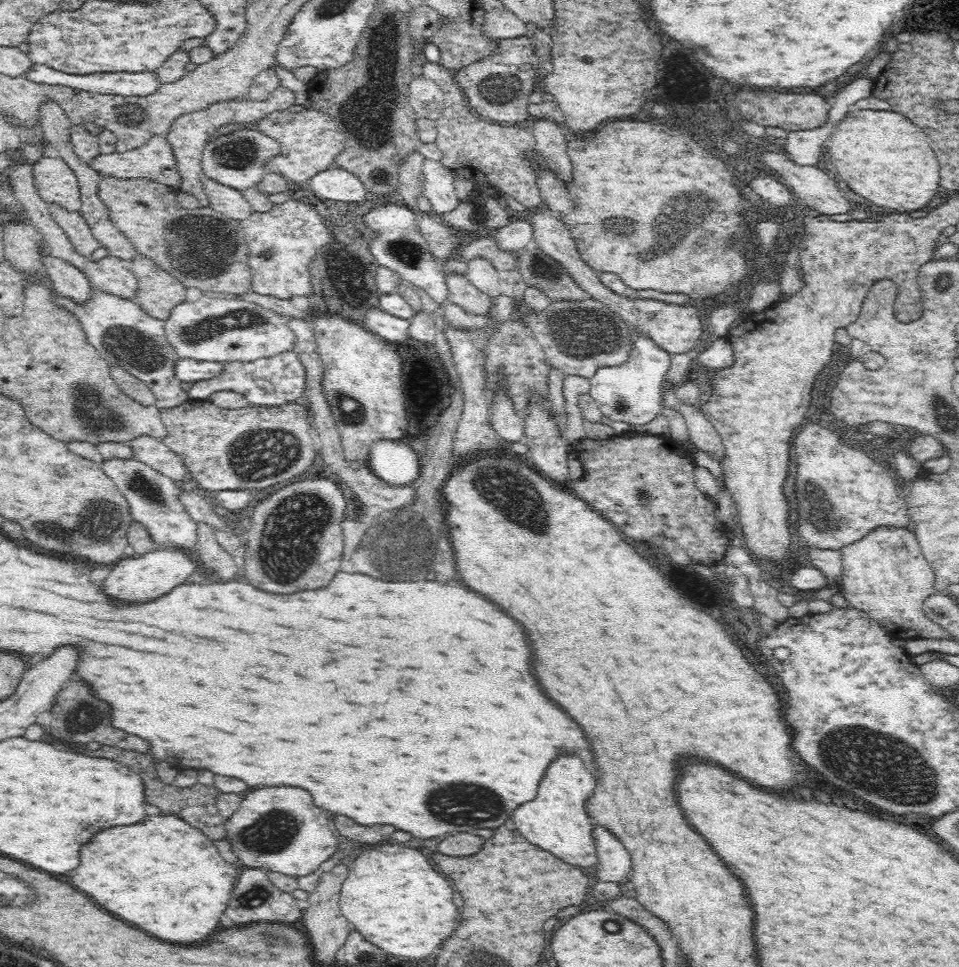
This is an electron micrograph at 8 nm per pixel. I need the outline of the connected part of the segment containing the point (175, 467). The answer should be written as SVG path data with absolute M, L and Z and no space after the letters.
M138 435L130 439L128 444L132 447L136 459L168 475L172 480L182 483L182 480L189 478L182 457L168 448L163 440Z

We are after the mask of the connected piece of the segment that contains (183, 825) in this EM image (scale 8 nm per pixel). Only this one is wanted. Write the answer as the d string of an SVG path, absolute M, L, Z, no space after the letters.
M172 813L146 816L136 824L108 826L94 832L92 838L78 850L78 866L70 874L70 882L88 892L106 910L120 918L152 932L170 942L202 940L208 928L214 928L220 910L227 906L228 897L239 873L238 866L222 857L212 841L202 831Z

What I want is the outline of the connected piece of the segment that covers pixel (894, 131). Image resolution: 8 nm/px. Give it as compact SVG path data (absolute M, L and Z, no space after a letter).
M851 110L834 126L830 138L824 142L823 158L830 160L838 178L846 182L846 186L868 200L878 208L890 210L920 210L924 204L932 200L938 188L938 160L934 152L928 148L924 132L920 132L910 120L893 111L884 110Z

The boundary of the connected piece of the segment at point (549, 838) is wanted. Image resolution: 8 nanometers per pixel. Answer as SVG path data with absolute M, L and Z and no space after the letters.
M558 758L556 762L552 762L552 766L548 766L534 800L514 810L512 822L515 830L530 844L552 853L572 866L598 866L593 837L595 821L586 812L586 800L592 796L594 788L596 782L582 768L580 758Z

